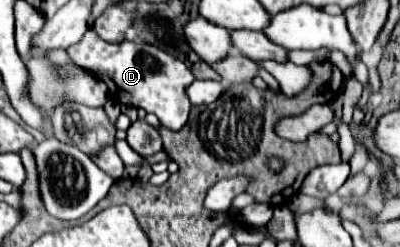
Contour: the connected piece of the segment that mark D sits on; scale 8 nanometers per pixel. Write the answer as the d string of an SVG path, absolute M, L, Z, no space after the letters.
M89 29L79 43L71 45L67 53L79 67L99 75L99 79L105 81L113 101L121 105L143 107L147 113L155 113L171 131L179 131L187 123L191 109L187 87L195 81L195 77L181 59L141 41L107 43L93 29Z

